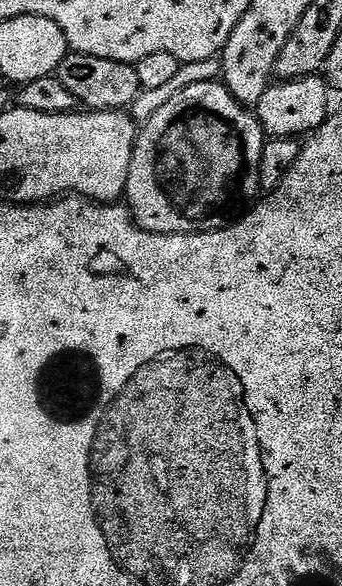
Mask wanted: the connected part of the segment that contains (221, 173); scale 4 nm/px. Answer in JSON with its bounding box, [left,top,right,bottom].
[123,81,267,234]

